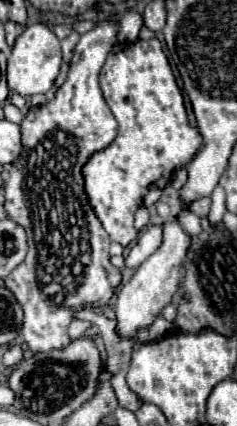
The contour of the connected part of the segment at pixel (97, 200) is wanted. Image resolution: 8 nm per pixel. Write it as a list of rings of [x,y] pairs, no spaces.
[[[158,39],[150,41],[132,41],[132,43],[116,43],[102,67],[100,73],[100,87],[104,93],[104,99],[114,113],[118,121],[118,135],[116,139],[102,151],[96,151],[90,155],[86,165],[82,167],[84,175],[84,191],[88,195],[88,201],[100,219],[102,227],[106,229],[110,241],[120,243],[122,247],[128,247],[136,237],[138,229],[134,227],[134,213],[142,205],[144,195],[150,189],[164,189],[172,177],[172,173],[184,165],[190,163],[190,159],[196,155],[196,151],[202,145],[202,135],[196,127],[188,125],[188,115],[184,107],[182,91],[178,89],[174,71],[162,51],[162,43]]]

